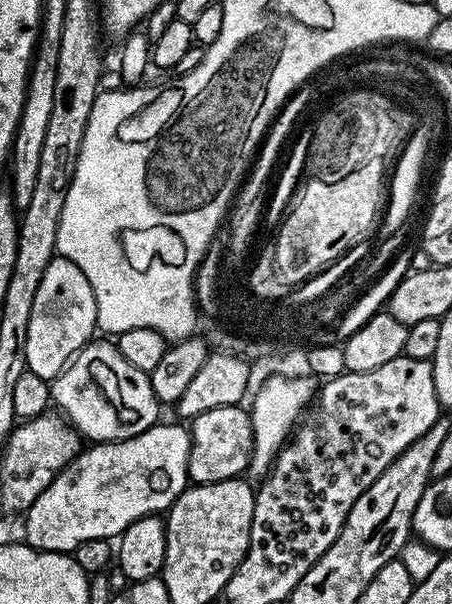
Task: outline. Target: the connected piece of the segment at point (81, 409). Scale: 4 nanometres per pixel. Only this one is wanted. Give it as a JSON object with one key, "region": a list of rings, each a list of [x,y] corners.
{"region":[[[90,340],[76,358],[61,371],[58,378],[51,382],[51,402],[67,419],[70,426],[90,443],[122,442],[128,438],[147,432],[147,428],[158,425],[157,409],[159,403],[151,388],[151,380],[146,371],[135,368],[135,364],[127,364],[112,341],[97,342]]]}

